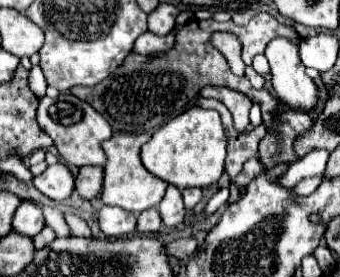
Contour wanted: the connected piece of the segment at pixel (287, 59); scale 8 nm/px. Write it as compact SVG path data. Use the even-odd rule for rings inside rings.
M275 37L269 41L265 57L271 65L273 89L279 101L293 109L311 111L317 103L317 87L305 73L305 65L299 57L299 45L285 37Z

